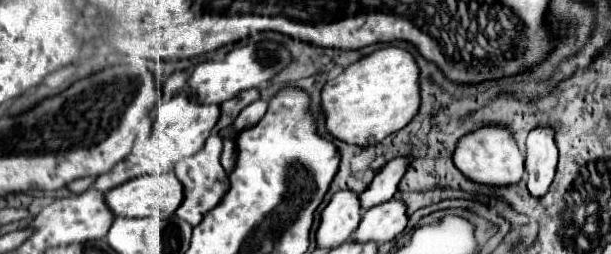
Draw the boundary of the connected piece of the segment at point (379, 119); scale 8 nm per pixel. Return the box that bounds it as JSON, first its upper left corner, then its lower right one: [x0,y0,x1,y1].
[321,48,419,146]

